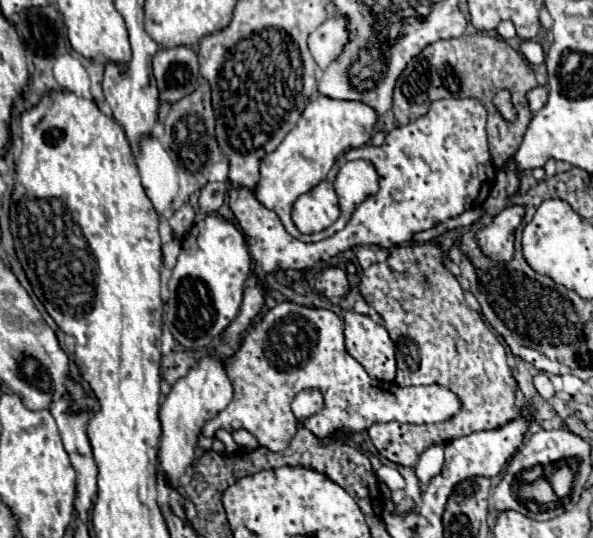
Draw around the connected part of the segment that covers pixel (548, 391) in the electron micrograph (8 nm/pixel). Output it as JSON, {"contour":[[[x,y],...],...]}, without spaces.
{"contour":[[[536,375],[534,377],[534,385],[538,389],[538,393],[544,397],[544,399],[550,399],[554,395],[554,387],[550,383],[550,379],[546,375]]]}

